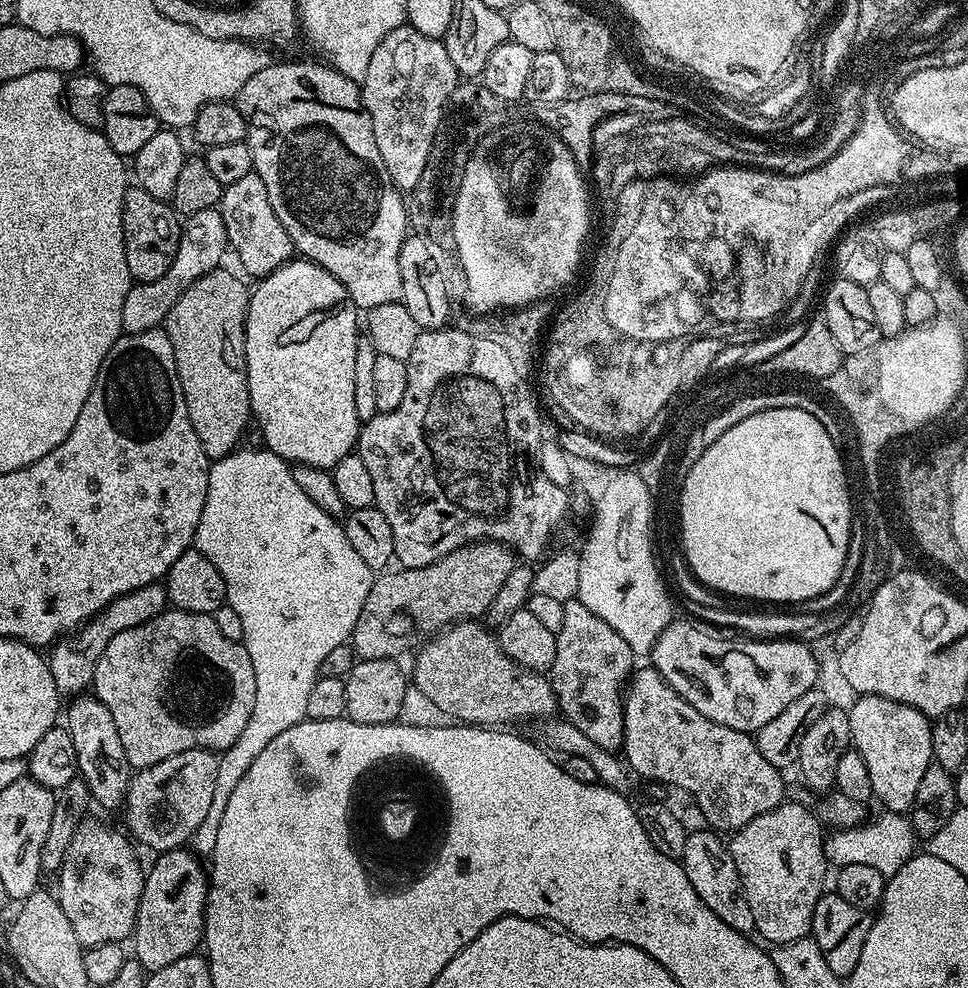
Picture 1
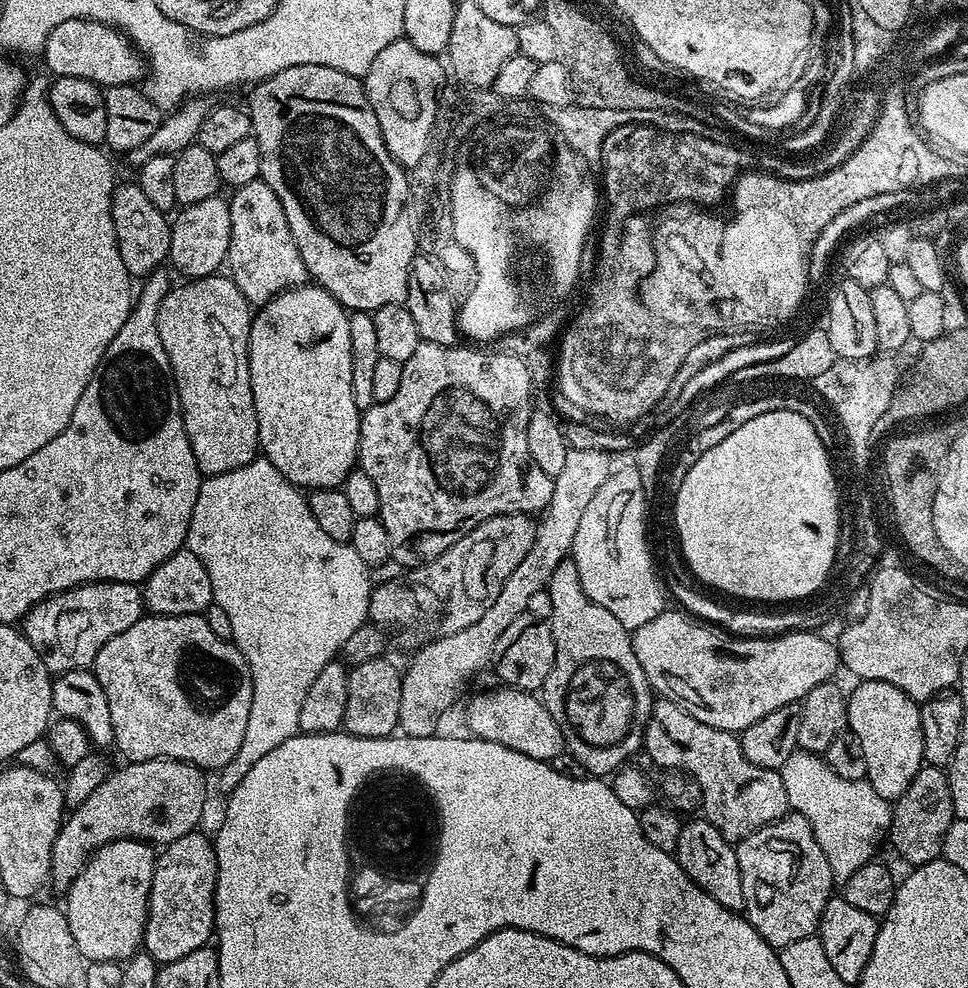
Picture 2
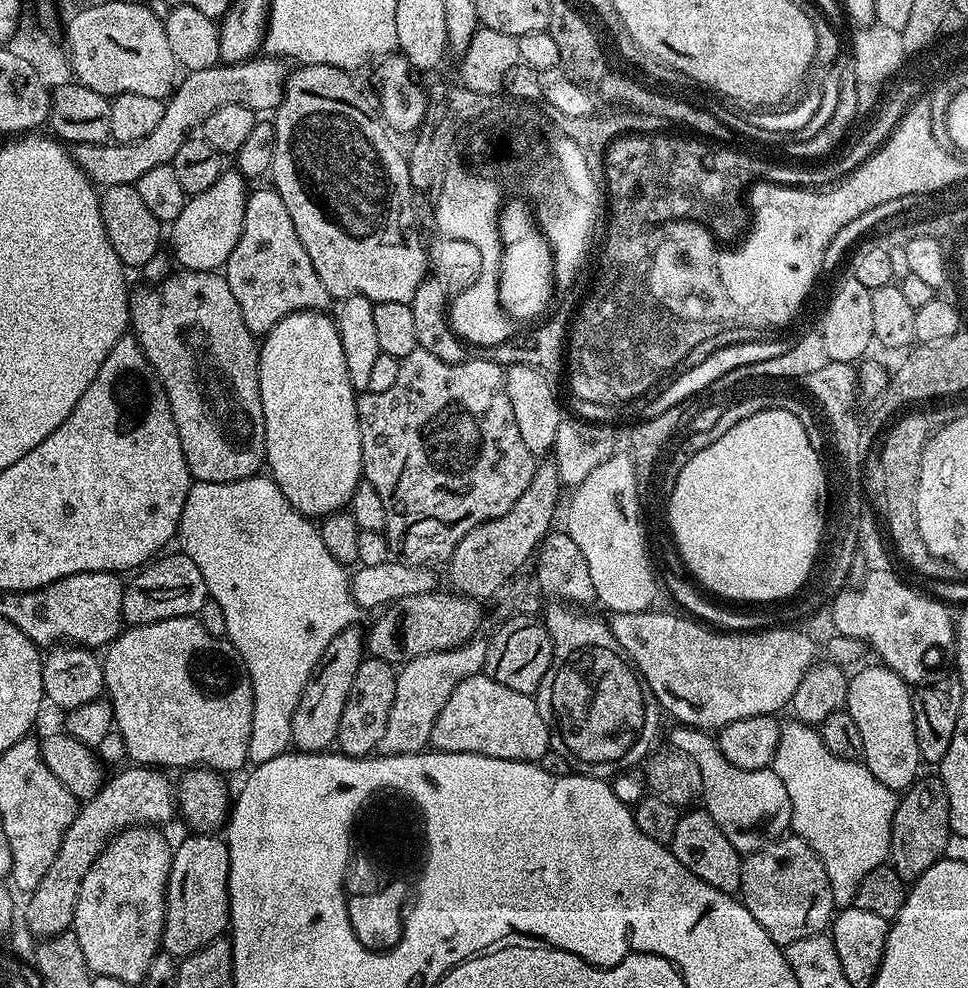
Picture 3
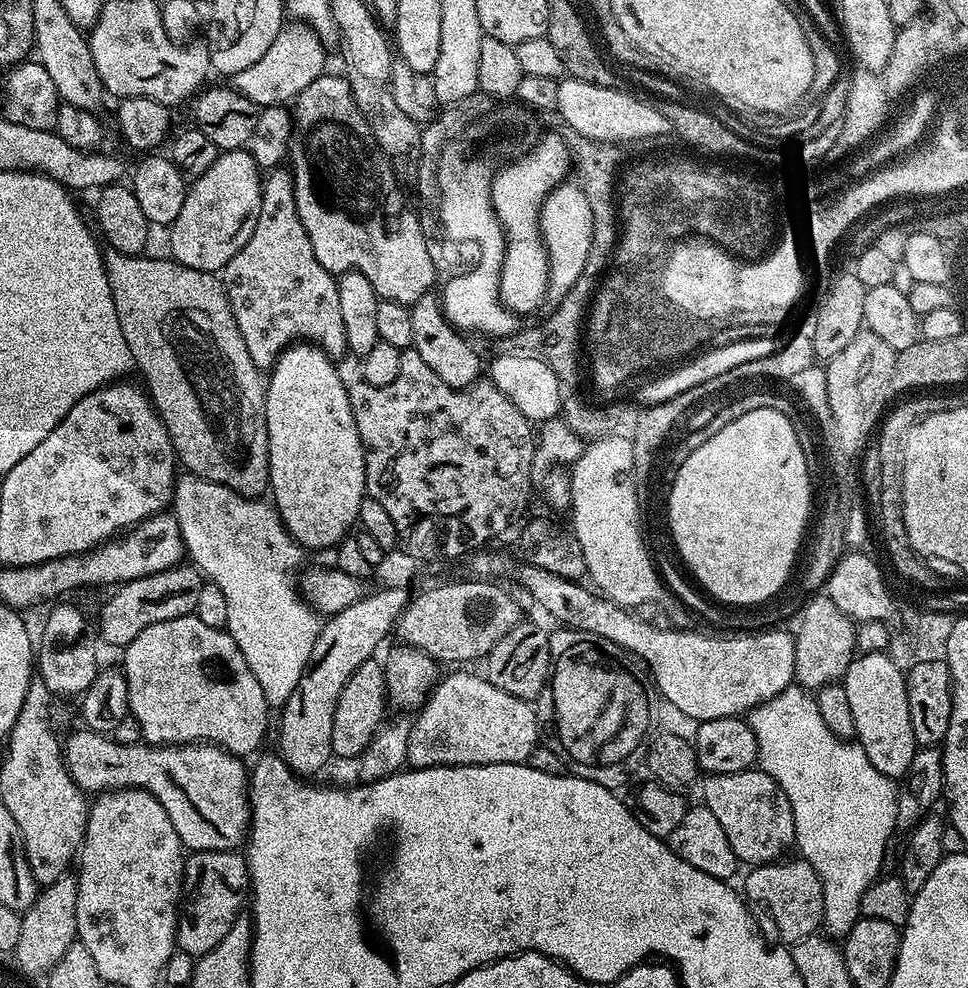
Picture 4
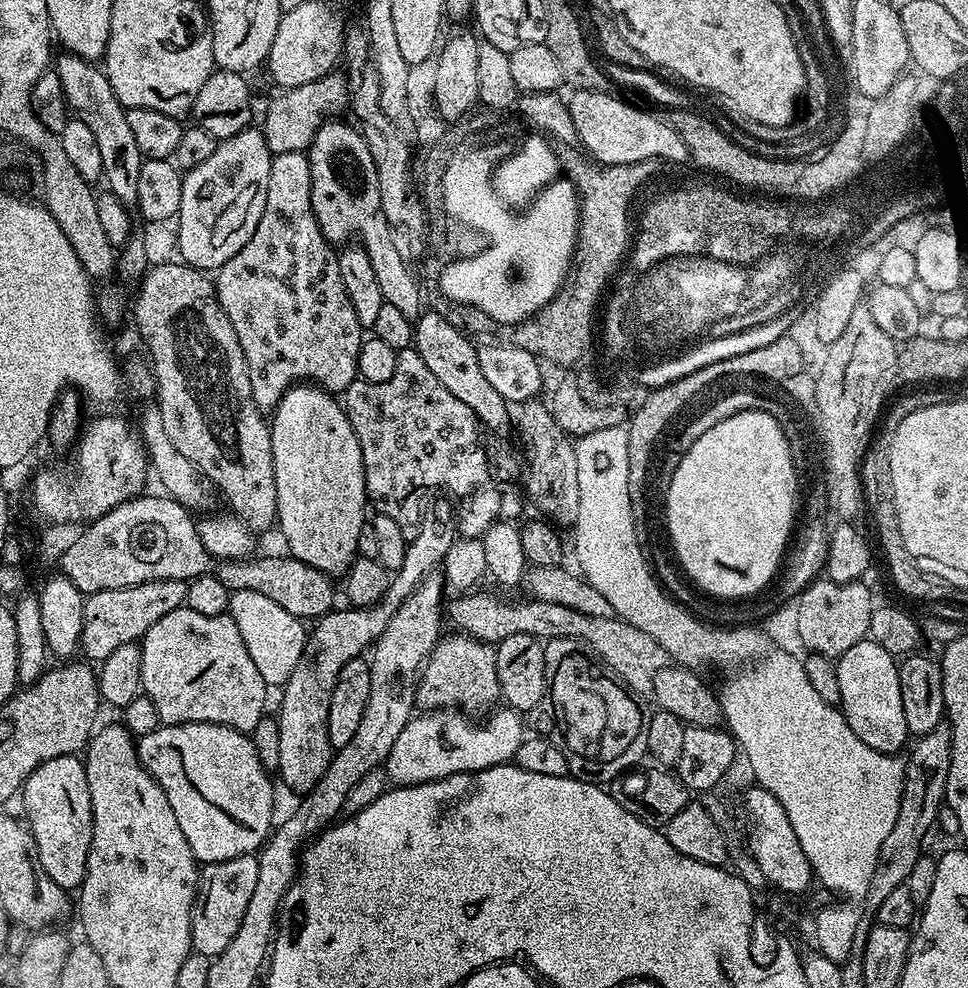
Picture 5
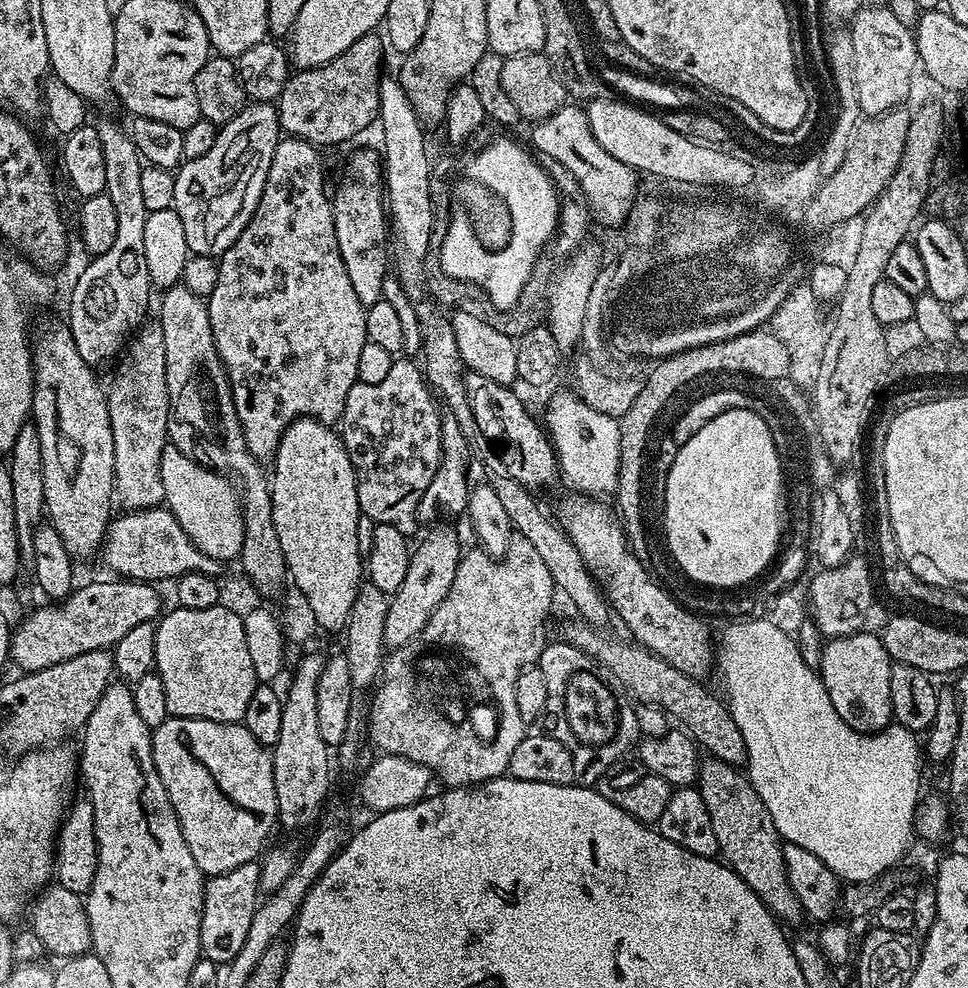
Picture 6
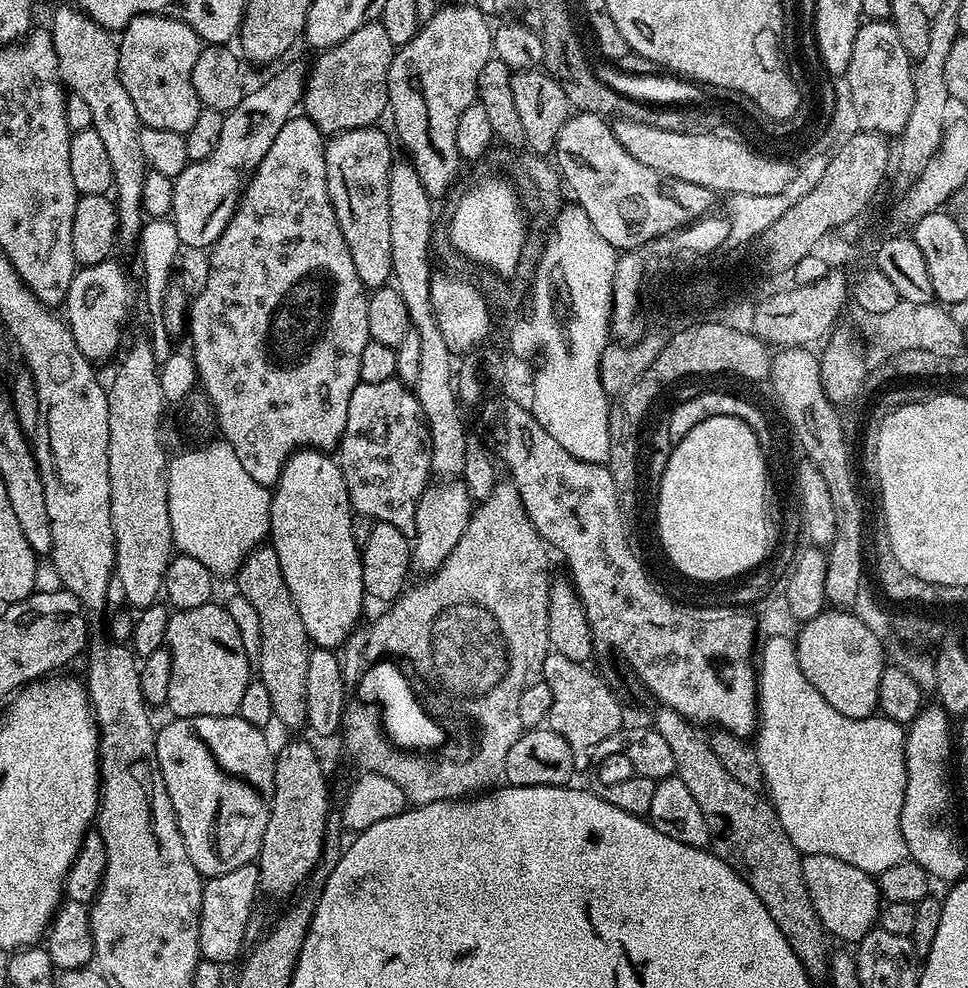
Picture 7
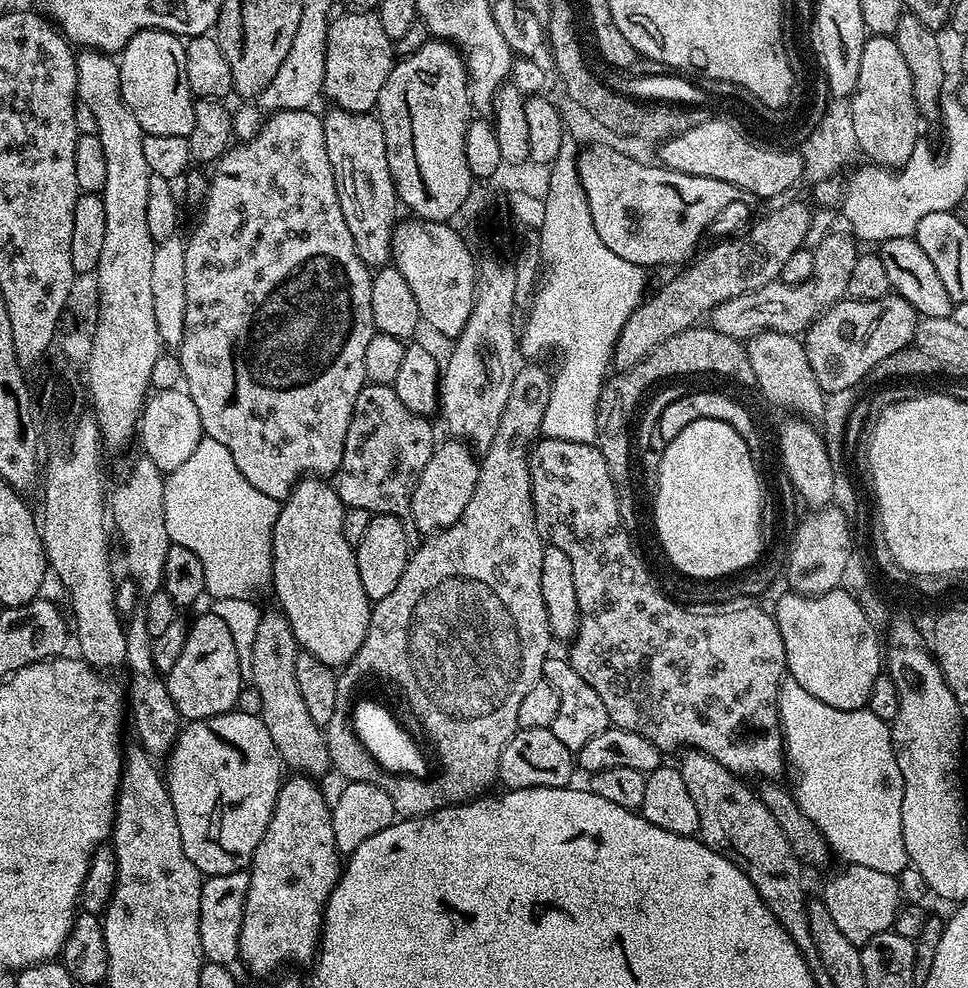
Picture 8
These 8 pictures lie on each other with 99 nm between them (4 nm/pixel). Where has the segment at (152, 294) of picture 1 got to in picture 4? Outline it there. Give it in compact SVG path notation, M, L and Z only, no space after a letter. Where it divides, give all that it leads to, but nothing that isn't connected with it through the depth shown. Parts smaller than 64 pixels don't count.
M224 150L217 155L214 166L206 170L198 179L191 181L186 202L182 202L182 210L178 218L170 226L172 232L171 259L182 266L190 266L190 270L219 273L246 246L250 234L254 234L256 215L260 209L260 199L264 193L262 187L262 170L254 162L252 153L247 150Z

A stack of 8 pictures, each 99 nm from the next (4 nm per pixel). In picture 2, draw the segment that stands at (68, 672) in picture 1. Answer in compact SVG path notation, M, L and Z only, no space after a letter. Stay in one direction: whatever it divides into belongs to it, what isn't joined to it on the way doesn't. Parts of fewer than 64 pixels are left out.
M99 580L47 596L24 616L22 631L30 646L34 646L38 658L42 658L42 666L46 666L53 677L58 677L70 670L91 669L98 650L102 650L114 634L130 630L130 626L144 615L146 609L140 584Z

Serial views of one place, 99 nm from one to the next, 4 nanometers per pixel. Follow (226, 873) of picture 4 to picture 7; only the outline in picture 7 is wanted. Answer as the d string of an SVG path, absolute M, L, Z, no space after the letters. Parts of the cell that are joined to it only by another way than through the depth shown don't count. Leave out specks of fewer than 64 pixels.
M255 863L238 866L238 870L230 870L230 874L204 880L200 911L200 955L203 959L227 966L240 951L245 951L244 935L248 932L252 907L256 904L259 892L260 870Z

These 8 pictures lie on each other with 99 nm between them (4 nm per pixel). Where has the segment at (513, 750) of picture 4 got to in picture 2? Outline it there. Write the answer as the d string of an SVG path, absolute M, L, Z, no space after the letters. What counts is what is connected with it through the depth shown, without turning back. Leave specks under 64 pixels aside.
M496 686L493 692L478 693L468 704L468 728L477 740L498 742L535 760L550 762L565 751L562 730L558 730L558 722L550 718L550 710L546 710L543 699L520 688Z

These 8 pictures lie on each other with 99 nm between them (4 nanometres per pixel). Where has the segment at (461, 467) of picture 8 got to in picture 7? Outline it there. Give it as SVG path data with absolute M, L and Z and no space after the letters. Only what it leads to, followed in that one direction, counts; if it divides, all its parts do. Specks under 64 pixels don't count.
M463 482L429 483L428 487L424 489L424 493L420 495L420 501L416 507L416 530L411 571L431 574L439 570L446 562L446 558L450 558L450 552L454 550L454 546L458 546L458 538L462 538L473 511L473 498Z

